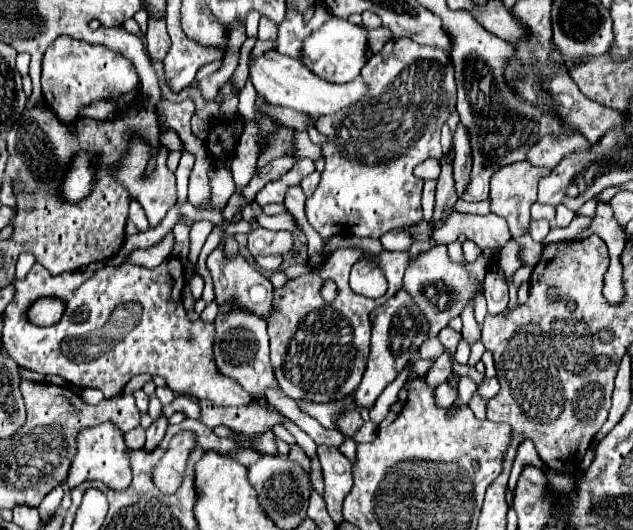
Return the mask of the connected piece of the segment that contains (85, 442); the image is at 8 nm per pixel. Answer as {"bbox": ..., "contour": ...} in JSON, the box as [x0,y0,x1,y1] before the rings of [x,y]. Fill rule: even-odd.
{"bbox":[65,422,133,490],"contour":[[[105,422],[95,428],[83,428],[77,434],[77,454],[75,454],[75,460],[71,462],[69,474],[65,478],[65,486],[71,490],[87,480],[99,480],[113,490],[125,490],[127,488],[125,484],[131,484],[131,476],[133,476],[131,452],[133,450],[127,446],[123,432],[113,422]],[[97,446],[105,446],[105,448],[93,450]]]}

